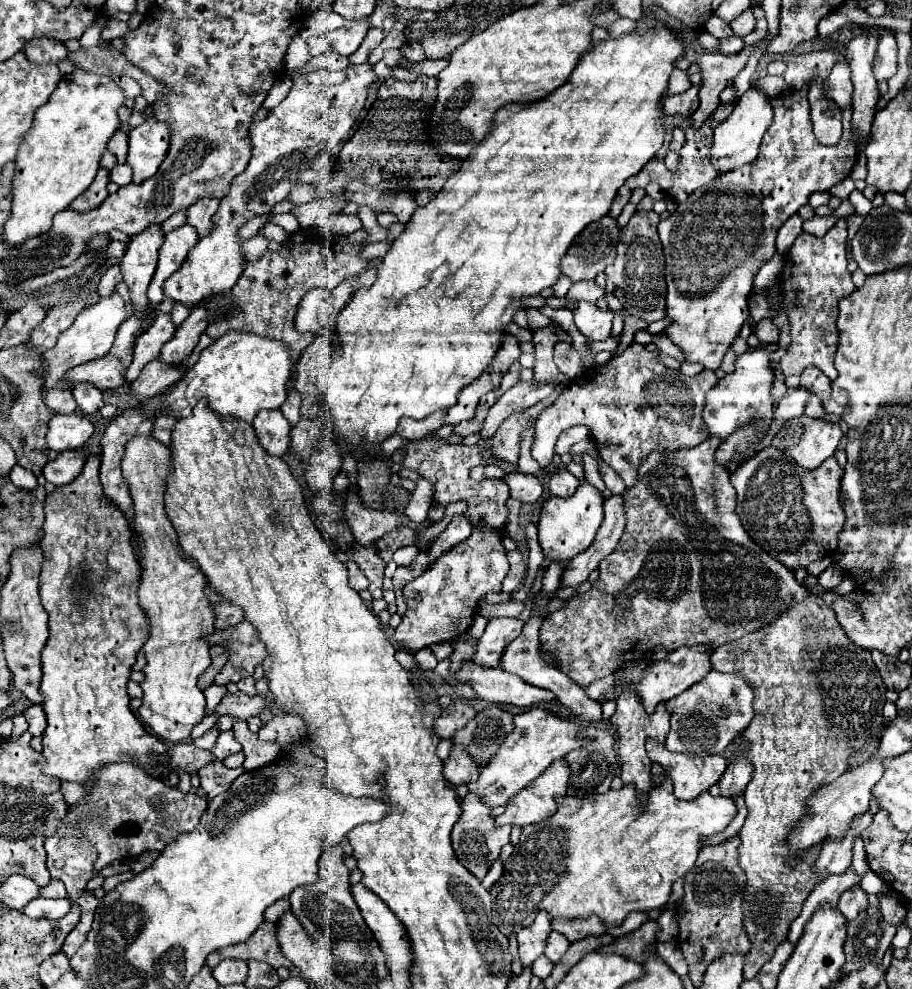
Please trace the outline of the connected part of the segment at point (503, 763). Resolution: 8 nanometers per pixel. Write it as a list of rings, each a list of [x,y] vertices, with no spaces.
[[[533,707],[513,719],[513,731],[501,743],[501,749],[491,757],[479,773],[477,781],[471,781],[467,789],[475,793],[485,805],[505,805],[509,797],[521,791],[533,777],[539,777],[555,759],[563,759],[569,751],[579,749],[583,743],[577,739],[579,727],[567,719],[559,719],[541,707]]]

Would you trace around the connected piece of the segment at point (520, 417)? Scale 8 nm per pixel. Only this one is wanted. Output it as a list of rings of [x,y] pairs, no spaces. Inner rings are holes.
[[[517,413],[513,417],[507,417],[503,425],[495,431],[495,435],[487,441],[487,449],[493,459],[501,459],[507,463],[517,463],[519,459],[519,441],[521,431],[531,421],[525,417],[525,413]]]

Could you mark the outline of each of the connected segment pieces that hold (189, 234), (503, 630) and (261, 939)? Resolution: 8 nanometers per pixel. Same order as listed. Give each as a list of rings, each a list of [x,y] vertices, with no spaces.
[[[183,225],[171,233],[165,235],[165,243],[159,251],[159,265],[157,271],[153,275],[153,281],[149,285],[149,299],[151,299],[151,307],[155,309],[161,299],[163,299],[163,283],[169,275],[173,275],[187,259],[187,253],[191,251],[191,247],[199,241],[197,231],[191,225]]]
[[[491,619],[477,643],[477,651],[471,661],[483,667],[499,667],[505,647],[521,633],[521,629],[523,623],[517,619]]]
[[[261,923],[261,929],[249,937],[249,941],[241,945],[231,945],[225,949],[217,949],[207,957],[207,967],[217,967],[223,959],[245,959],[245,961],[265,961],[271,967],[287,967],[291,973],[297,973],[297,967],[281,953],[275,937],[275,923]]]

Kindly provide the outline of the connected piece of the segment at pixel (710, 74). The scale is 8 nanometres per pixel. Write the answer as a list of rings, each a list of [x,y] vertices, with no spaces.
[[[745,47],[737,55],[721,55],[721,53],[703,53],[697,59],[697,65],[703,75],[701,91],[699,91],[699,109],[693,113],[693,129],[699,129],[705,119],[717,109],[719,93],[747,63],[747,57],[753,53],[753,47]]]

